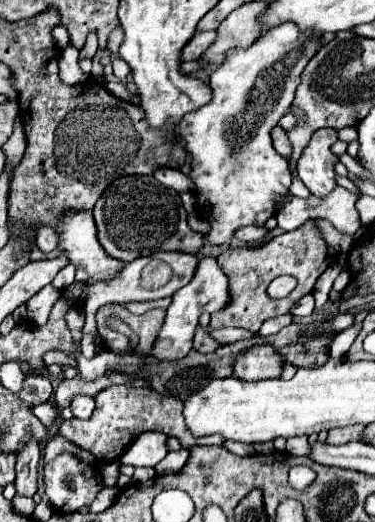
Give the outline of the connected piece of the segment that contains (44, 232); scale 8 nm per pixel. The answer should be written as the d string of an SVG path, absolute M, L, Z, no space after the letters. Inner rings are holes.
M37 224L37 248L39 250L55 250L57 248L57 234L52 227Z

